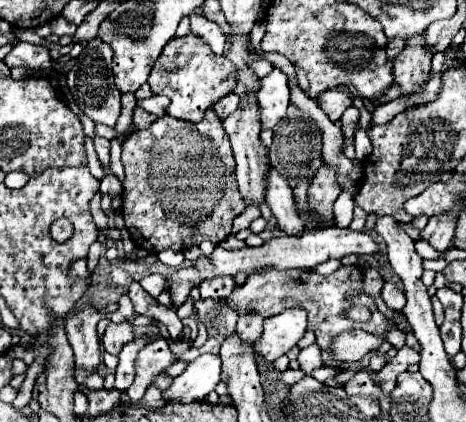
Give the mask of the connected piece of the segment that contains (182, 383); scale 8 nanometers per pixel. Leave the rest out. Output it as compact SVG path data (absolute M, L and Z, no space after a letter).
M204 353L190 361L182 375L174 377L172 385L162 393L166 401L182 399L182 403L202 401L220 383L222 359L214 353Z

